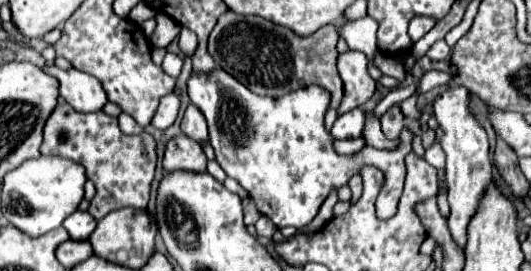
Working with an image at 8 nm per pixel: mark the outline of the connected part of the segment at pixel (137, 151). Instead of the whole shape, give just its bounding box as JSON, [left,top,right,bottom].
[41,103,157,221]

